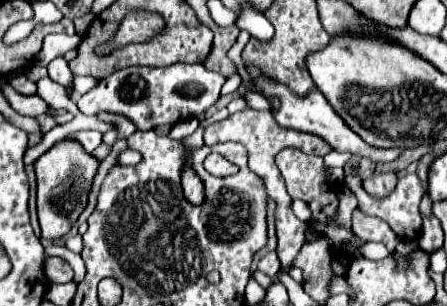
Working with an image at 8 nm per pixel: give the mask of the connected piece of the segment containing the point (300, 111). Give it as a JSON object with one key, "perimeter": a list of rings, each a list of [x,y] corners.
{"perimeter":[[[255,67],[247,69],[251,73],[251,77],[255,79],[255,85],[261,87],[267,95],[275,95],[279,101],[281,101],[281,107],[279,111],[273,111],[275,119],[279,121],[279,125],[283,127],[289,127],[289,129],[297,129],[297,131],[303,131],[303,133],[313,133],[317,137],[321,137],[323,141],[327,141],[327,145],[333,149],[333,151],[341,151],[341,153],[351,153],[353,157],[369,157],[373,163],[391,163],[395,161],[403,149],[381,149],[381,147],[371,147],[369,143],[365,143],[359,135],[355,135],[355,131],[351,131],[347,127],[347,123],[343,123],[343,119],[335,113],[335,109],[327,103],[327,99],[319,93],[319,91],[311,91],[311,95],[307,95],[305,99],[299,99],[295,95],[291,95],[291,91],[287,91],[285,85],[279,85],[279,83],[273,83],[273,81],[267,81]]]}

